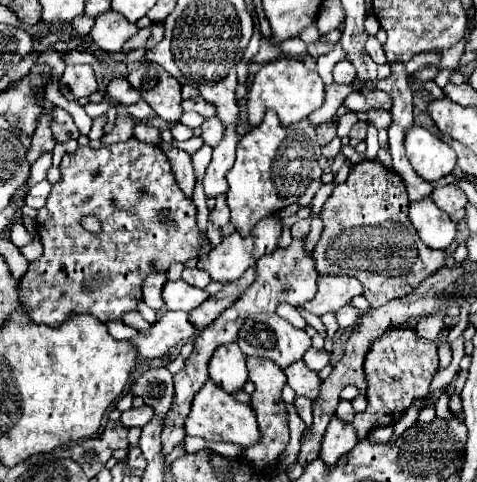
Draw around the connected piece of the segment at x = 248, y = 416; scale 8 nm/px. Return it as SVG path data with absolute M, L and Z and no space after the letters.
M208 380L198 390L198 394L192 402L192 410L186 420L186 434L200 436L204 440L214 440L214 442L232 442L242 448L248 448L248 446L260 442L260 438L262 438L258 424L256 424L254 410L248 404L242 404L234 396L220 390L220 386L216 386L212 380Z

